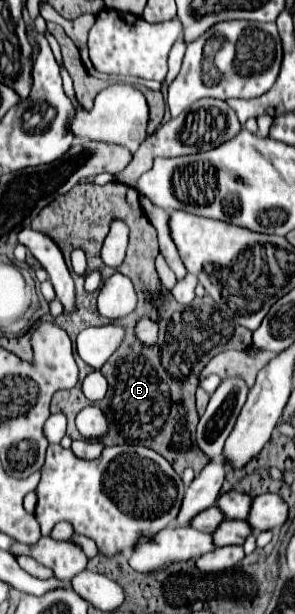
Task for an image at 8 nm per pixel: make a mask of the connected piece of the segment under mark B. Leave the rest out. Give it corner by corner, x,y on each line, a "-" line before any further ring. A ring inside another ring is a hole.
79,182
67,194
45,206
33,218
31,228
47,234
61,248
63,256
69,256
73,248
83,248
89,262
87,272
97,270
103,278
109,278
113,272
121,272
135,284
139,296
137,308
129,316
115,322
125,328
125,338
101,368
101,374
109,382
109,392
99,402
111,426
109,436
105,436
105,444
141,444
159,452
177,474
183,474
185,468
193,468
195,474
199,474
199,470
203,470
209,462
209,458
193,442
193,432
199,420
195,410
199,372
211,356
223,350
251,348
251,332
231,324
219,312
219,306
211,302
211,296
195,298
191,306
183,306
175,302
173,294
161,286
155,270
155,256
159,252
157,234
141,210
137,190
131,186
123,186
121,182
109,182
105,186
95,182
-
113,220
123,220
129,226
129,246
119,268
105,266
99,256
-
141,316
159,318
159,342
155,350
149,352
143,350
133,336
135,322

